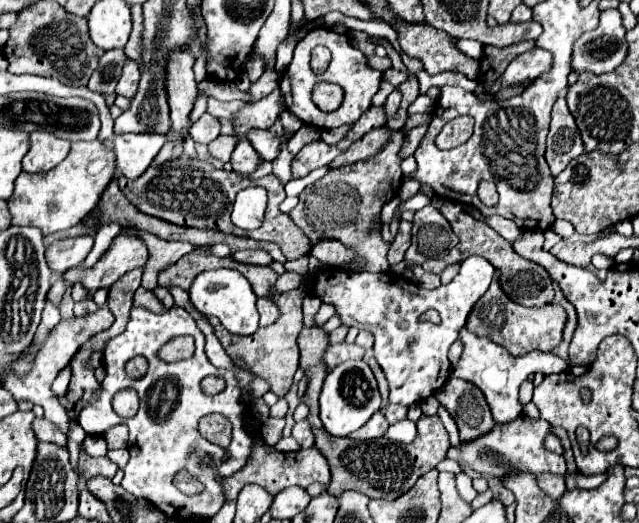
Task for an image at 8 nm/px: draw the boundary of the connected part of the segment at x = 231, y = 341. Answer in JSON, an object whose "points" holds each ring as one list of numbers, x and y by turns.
{"points":[[294,289,294,291,288,291,284,295,278,295,274,301,276,305,280,307,280,317,276,323,268,325,268,327,258,327,256,333,248,335,248,337,242,337,242,335,232,335,228,333,224,327,216,325,214,327,214,333,218,337,218,341,222,343,224,351,230,355,230,357,242,357,244,363,248,365,248,369,266,379,270,383,270,391,276,393,278,397,284,397,292,385,292,379,294,379,294,373,298,369,298,335,300,335,300,329,302,329,302,299,304,299,304,291,302,289]]}

